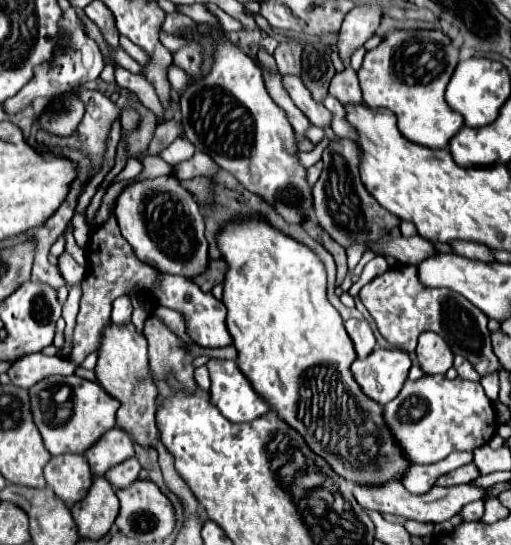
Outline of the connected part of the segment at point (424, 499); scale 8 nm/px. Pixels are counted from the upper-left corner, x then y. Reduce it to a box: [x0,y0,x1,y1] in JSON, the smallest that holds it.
[354,480,486,524]

